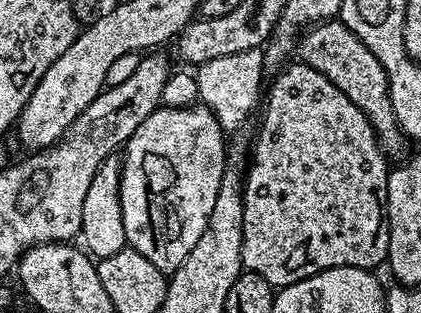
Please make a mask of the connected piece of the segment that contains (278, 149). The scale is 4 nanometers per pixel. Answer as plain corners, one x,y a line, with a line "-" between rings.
302,63
294,64
295,65
288,64
286,68
274,78
274,81
276,81
271,87
271,94
269,94
268,97
266,94
265,105
267,101
267,110
263,113
263,122
259,125
259,134
256,135
255,141
253,137
253,156
246,166
245,180
243,182
243,269
246,270
246,272
261,275
269,284
276,287
292,285
301,279
312,277
321,271
332,269
333,267
345,267
348,265
349,267
361,267
362,269
369,269
372,271
378,270
378,265
380,264
382,266
387,260
387,248
389,247
389,227
387,226
387,175
389,172
389,161
383,152
383,148
379,146
379,140
373,131
373,127
369,123
369,119
361,111
361,107
357,107
357,103
353,103
353,99
349,99
349,95
345,95
345,91
341,91
333,83
329,83
329,79
325,79
325,75
321,75
321,71
317,71
313,67
309,67

